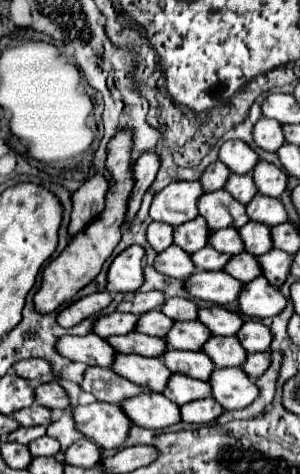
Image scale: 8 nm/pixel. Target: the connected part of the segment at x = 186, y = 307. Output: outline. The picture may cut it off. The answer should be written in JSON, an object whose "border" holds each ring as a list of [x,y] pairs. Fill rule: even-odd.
{"border":[[[171,297],[163,307],[161,311],[175,319],[175,321],[191,321],[191,319],[197,319],[197,303],[193,299],[183,299],[183,297]]]}

